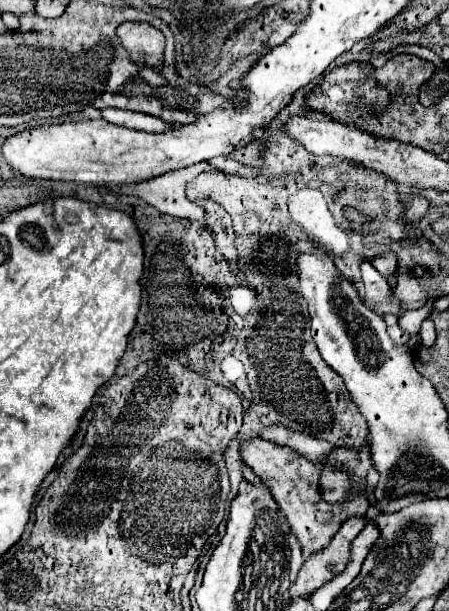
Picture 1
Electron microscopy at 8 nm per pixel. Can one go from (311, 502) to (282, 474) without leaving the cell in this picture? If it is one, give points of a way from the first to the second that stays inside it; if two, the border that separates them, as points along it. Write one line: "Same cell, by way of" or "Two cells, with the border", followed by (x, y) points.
Same cell, by way of (308, 494), (296, 478)

